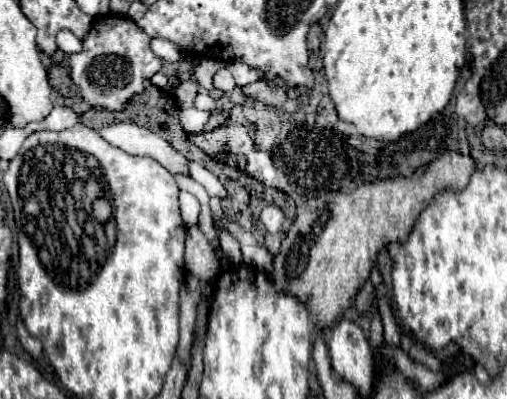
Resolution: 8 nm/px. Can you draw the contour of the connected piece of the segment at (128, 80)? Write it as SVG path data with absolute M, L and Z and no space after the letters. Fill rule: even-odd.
M101 16L93 20L93 28L89 30L89 34L83 40L83 52L69 56L69 68L71 68L71 78L79 88L79 94L83 96L83 100L89 106L103 106L107 110L123 110L127 106L127 102L143 92L143 82L149 80L155 72L161 70L163 60L157 58L151 48L149 48L149 36L127 16Z

